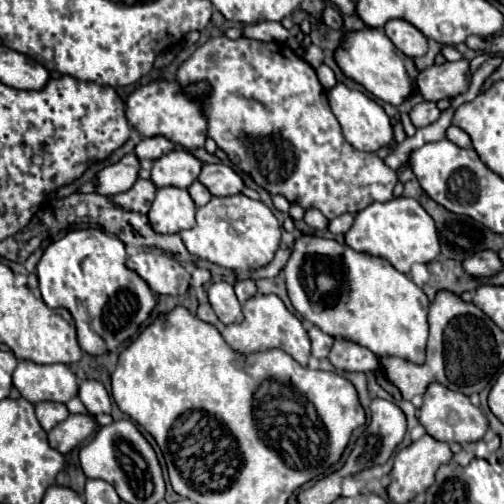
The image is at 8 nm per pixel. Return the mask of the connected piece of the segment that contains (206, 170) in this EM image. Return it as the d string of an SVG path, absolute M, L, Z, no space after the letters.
M216 163L216 165L204 165L198 181L214 195L214 197L230 197L244 189L244 183L236 171L230 167Z

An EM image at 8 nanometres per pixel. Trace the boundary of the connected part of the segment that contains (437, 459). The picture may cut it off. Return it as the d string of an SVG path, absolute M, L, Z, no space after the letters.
M424 435L420 441L412 443L410 447L400 449L396 453L396 457L394 457L394 467L390 471L392 483L388 487L388 497L394 503L408 503L408 501L412 501L418 493L424 493L432 485L432 479L434 479L438 467L446 465L450 459L452 459L450 445L444 443L444 441L436 441L430 435Z

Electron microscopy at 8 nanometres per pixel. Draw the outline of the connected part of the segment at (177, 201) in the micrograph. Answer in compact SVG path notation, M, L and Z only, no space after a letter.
M162 187L156 191L156 199L148 211L148 221L156 233L180 233L196 225L196 205L186 189Z

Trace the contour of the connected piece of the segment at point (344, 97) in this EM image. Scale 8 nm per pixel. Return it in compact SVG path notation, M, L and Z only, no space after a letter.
M336 83L332 89L328 89L328 101L330 101L334 117L338 119L340 127L342 127L344 139L358 151L378 151L380 147L390 145L394 141L390 117L386 115L382 105L378 101L370 99L366 93L362 93L358 89L350 89L344 83Z

